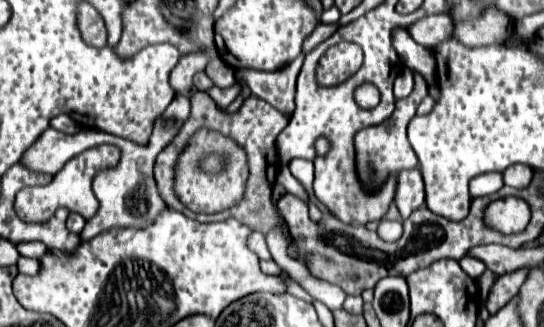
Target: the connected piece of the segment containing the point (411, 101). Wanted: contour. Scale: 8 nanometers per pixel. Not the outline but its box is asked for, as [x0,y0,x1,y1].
[356,71,428,191]

